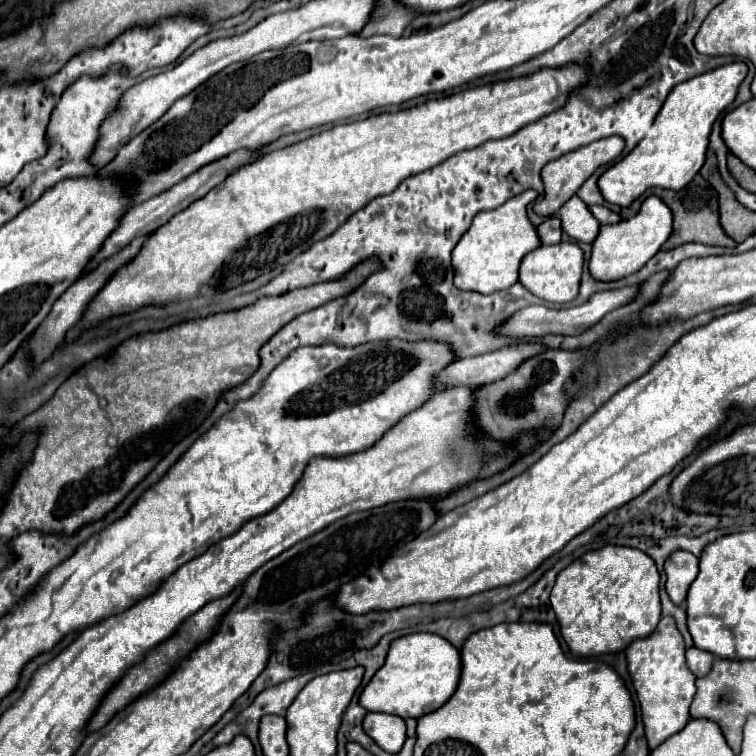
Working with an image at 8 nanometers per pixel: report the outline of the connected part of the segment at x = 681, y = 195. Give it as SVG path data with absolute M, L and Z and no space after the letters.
M696 175L682 191L666 191L666 189L650 189L646 195L656 195L660 197L672 211L674 217L674 231L670 239L662 245L662 249L672 249L688 241L704 243L704 245L720 245L720 247L736 247L736 243L722 231L720 221L718 221L718 195L716 191L708 185L706 179Z

